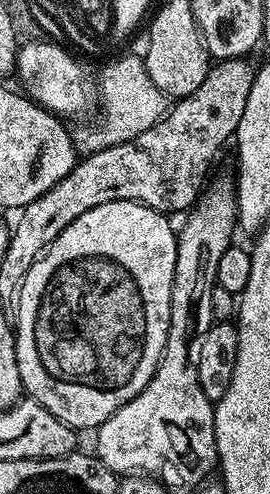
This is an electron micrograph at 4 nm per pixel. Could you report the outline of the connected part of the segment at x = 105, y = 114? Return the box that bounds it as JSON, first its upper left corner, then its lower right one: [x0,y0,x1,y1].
[75,56,169,155]

